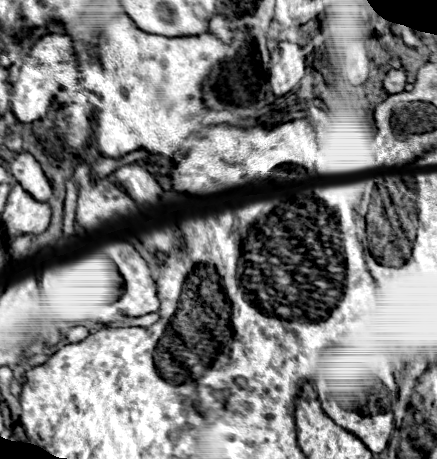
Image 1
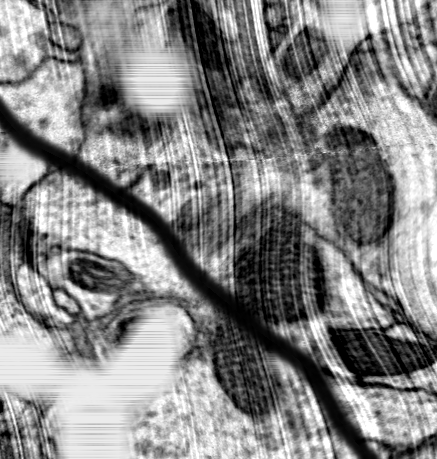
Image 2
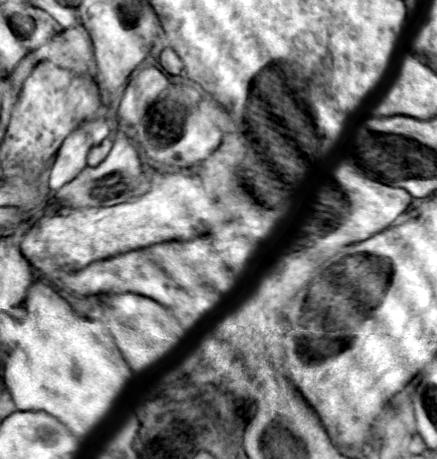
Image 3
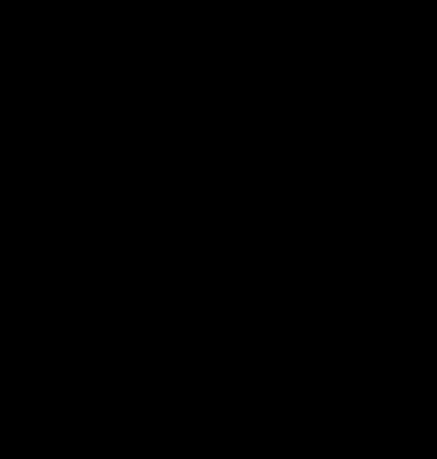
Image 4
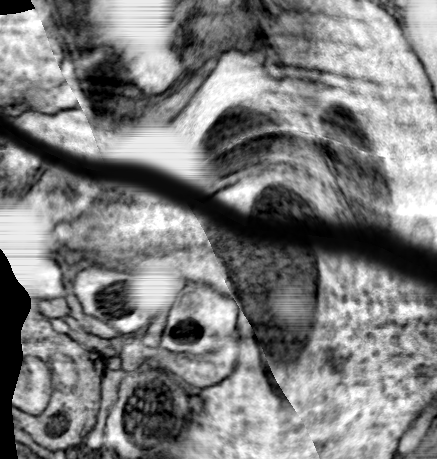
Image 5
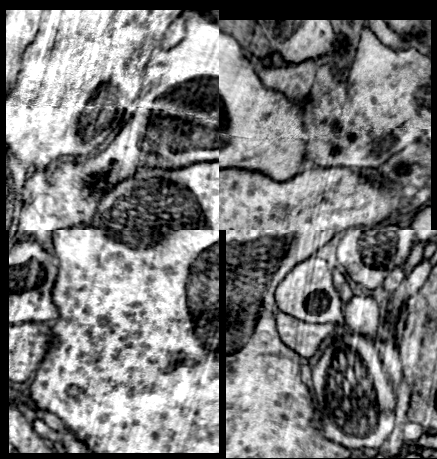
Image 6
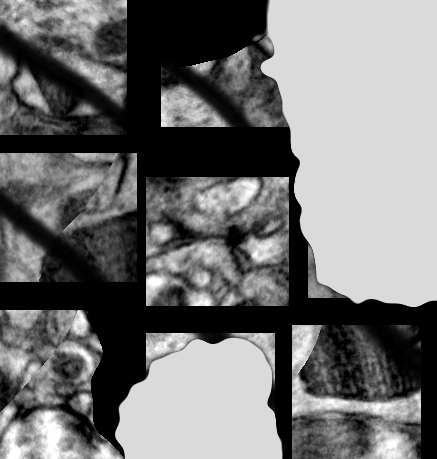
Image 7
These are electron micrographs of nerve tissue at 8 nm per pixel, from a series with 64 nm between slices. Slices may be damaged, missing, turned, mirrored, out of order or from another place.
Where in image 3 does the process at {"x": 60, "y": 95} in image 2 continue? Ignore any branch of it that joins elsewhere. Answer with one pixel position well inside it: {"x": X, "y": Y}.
{"x": 66, "y": 373}

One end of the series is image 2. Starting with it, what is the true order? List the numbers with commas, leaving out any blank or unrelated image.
2, 3, 1, 7, 5, 6

